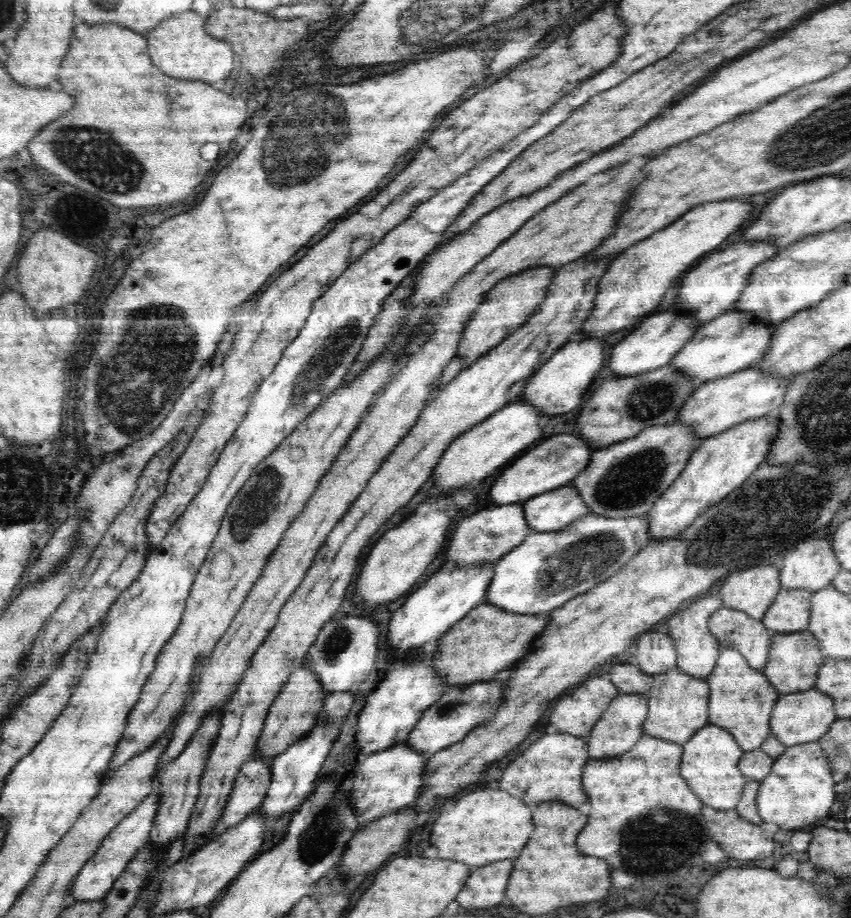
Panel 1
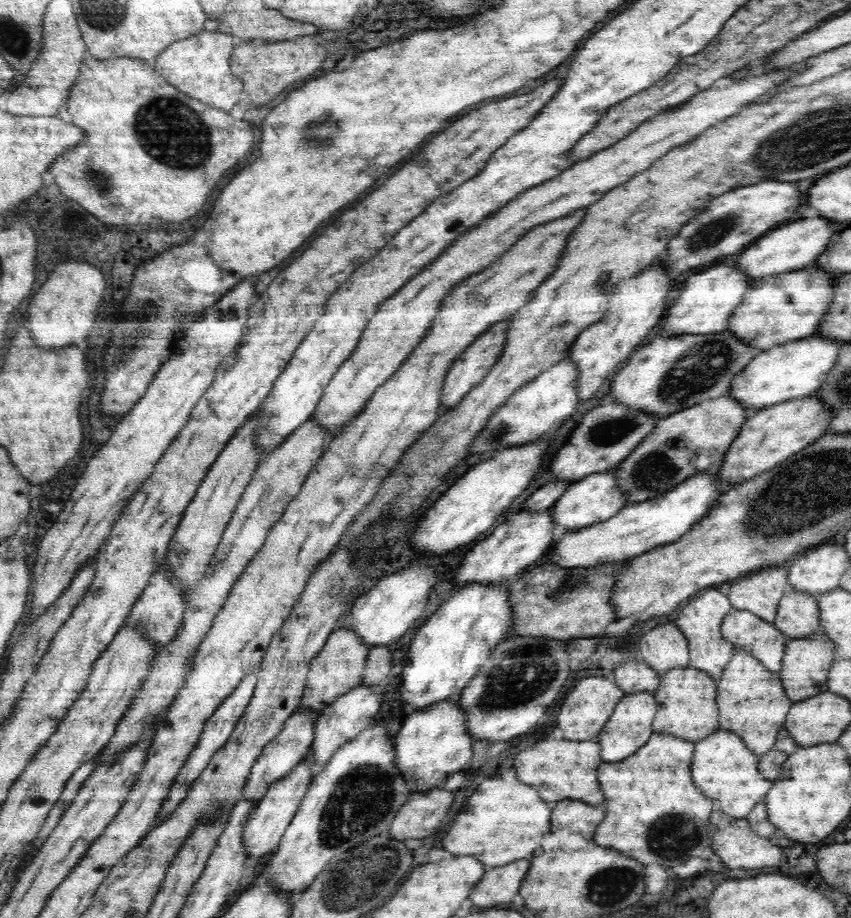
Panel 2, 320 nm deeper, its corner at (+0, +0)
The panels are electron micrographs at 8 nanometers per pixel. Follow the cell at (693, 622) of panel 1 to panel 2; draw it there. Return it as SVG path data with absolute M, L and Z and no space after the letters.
M714 588L706 589L704 594L695 598L687 604L677 616L676 626L684 633L688 639L688 652L690 653L690 665L696 667L712 676L713 679L720 678L730 658L735 646L726 640L721 633L720 626L726 614L732 612L733 606L728 595L723 594Z

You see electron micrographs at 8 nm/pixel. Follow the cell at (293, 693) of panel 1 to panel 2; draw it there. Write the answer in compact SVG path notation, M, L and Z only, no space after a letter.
M342 625L334 630L328 636L324 648L310 662L310 672L308 672L308 678L306 678L306 688L304 688L304 694L302 694L302 700L300 700L300 707L321 711L339 696L360 685L370 649L370 645L366 641L362 641L352 629L348 629L348 626Z

